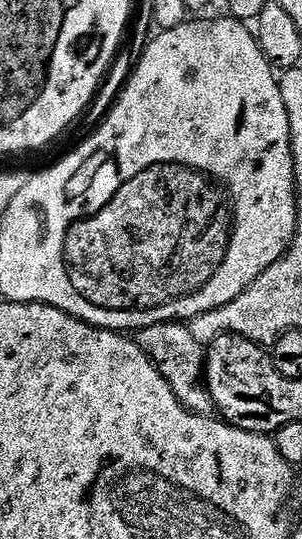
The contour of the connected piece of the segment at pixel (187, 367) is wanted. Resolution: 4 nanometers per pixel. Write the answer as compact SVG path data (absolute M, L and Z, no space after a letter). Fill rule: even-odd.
M162 322L138 331L137 341L139 347L150 358L151 365L159 369L181 405L193 414L207 416L212 413L211 397L205 385L205 346L195 337L195 331L190 325L181 322Z

